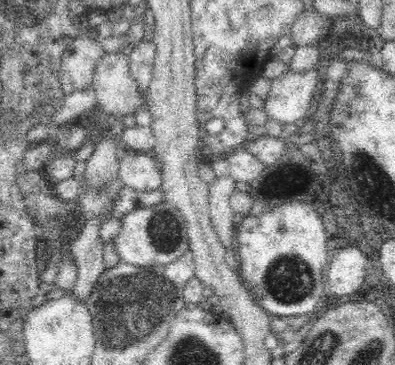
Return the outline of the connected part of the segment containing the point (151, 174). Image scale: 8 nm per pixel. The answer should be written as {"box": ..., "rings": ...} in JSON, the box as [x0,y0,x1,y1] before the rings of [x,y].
{"box":[117,152,162,193],"rings":[[[127,152],[119,160],[117,175],[122,183],[136,193],[158,191],[162,188],[162,178],[159,165],[149,154]]]}

